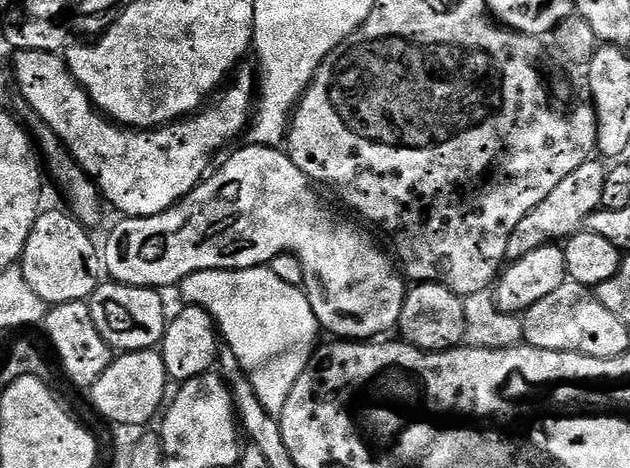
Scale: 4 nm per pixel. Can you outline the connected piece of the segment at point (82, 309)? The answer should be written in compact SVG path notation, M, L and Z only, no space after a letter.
M78 299L68 303L56 303L47 312L47 318L41 324L47 330L47 339L63 366L63 371L79 387L91 387L99 378L110 372L113 362L113 349L97 333L97 325L93 325L93 313L90 302Z

